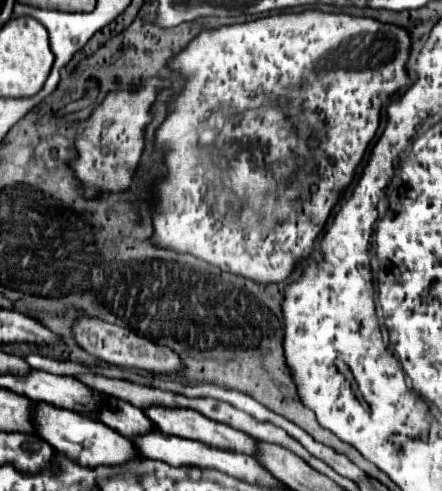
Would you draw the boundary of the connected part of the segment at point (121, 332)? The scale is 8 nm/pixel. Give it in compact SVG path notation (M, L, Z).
M79 318L75 320L75 324L71 326L73 332L73 340L79 348L83 348L85 352L109 362L109 364L117 364L117 366L129 366L129 368L143 368L143 370L151 370L151 372L173 372L181 368L181 360L177 358L177 354L165 346L155 346L145 338L135 336L133 332L97 320L97 318Z

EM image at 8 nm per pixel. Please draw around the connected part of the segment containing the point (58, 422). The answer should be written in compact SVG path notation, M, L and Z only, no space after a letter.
M35 402L33 406L33 418L31 418L35 432L45 438L53 446L53 450L67 454L69 458L77 460L83 466L101 466L101 464L121 464L131 458L137 458L137 450L129 442L129 438L123 438L119 432L107 428L105 424L97 422L95 418L81 416L77 412L69 412L63 408L55 408L43 402Z

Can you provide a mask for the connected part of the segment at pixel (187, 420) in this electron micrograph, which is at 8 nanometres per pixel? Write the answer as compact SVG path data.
M149 406L145 408L145 416L153 422L153 426L165 434L171 436L181 436L181 438L189 438L189 440L197 440L197 442L205 442L209 446L217 446L217 448L225 448L225 450L233 450L233 452L243 452L243 454L253 454L255 452L255 440L251 436L247 436L245 432L239 432L227 424L215 422L205 418L203 414L189 410L189 408L165 408L165 406Z

